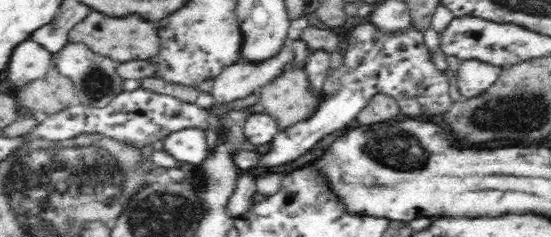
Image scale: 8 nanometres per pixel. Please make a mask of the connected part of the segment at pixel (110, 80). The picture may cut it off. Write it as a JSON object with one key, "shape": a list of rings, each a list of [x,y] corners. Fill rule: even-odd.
{"shape":[[[67,41],[67,45],[56,55],[53,63],[63,76],[67,76],[73,82],[77,103],[100,108],[106,106],[115,95],[123,91],[123,80],[116,73],[117,62],[89,51],[85,44]]]}

